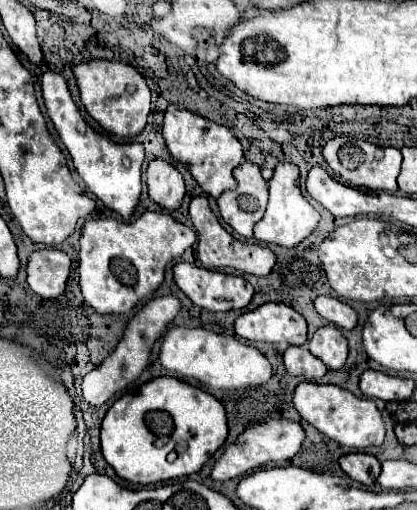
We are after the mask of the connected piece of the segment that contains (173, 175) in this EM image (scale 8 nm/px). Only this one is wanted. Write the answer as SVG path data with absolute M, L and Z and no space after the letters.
M152 158L146 170L148 176L148 194L150 198L160 204L162 208L174 210L180 206L186 186L182 180L182 174L178 172L176 166L162 158Z

